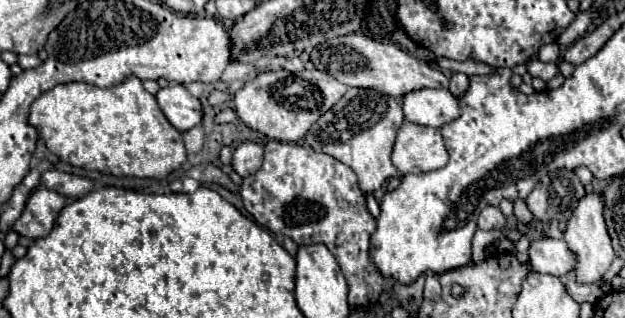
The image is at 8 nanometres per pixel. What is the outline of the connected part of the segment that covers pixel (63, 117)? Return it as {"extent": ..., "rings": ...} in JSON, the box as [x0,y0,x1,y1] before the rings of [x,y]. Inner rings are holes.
{"extent":[29,77,187,179],"rings":[[[127,77],[123,83],[109,89],[99,89],[89,83],[57,85],[43,93],[37,101],[33,101],[29,111],[29,123],[39,129],[39,135],[43,137],[47,149],[55,153],[61,161],[91,171],[101,171],[117,177],[165,179],[169,173],[177,171],[187,161],[183,133],[171,127],[171,123],[159,109],[157,99],[143,89],[137,77]]]}

